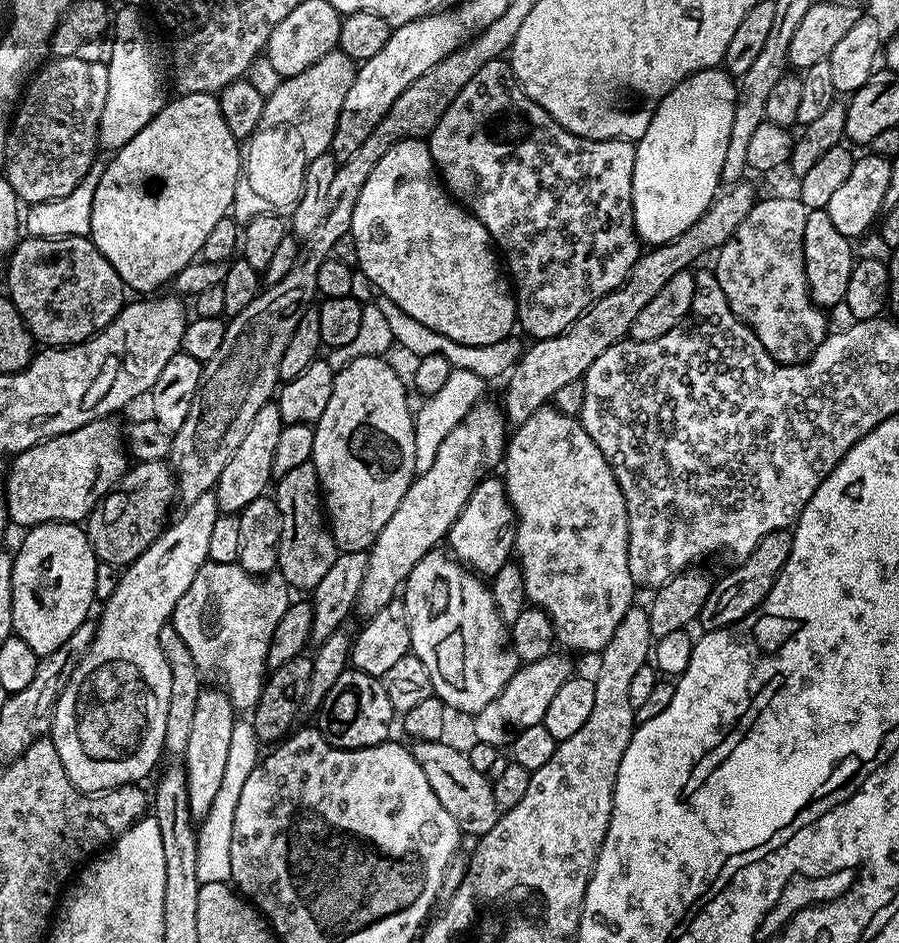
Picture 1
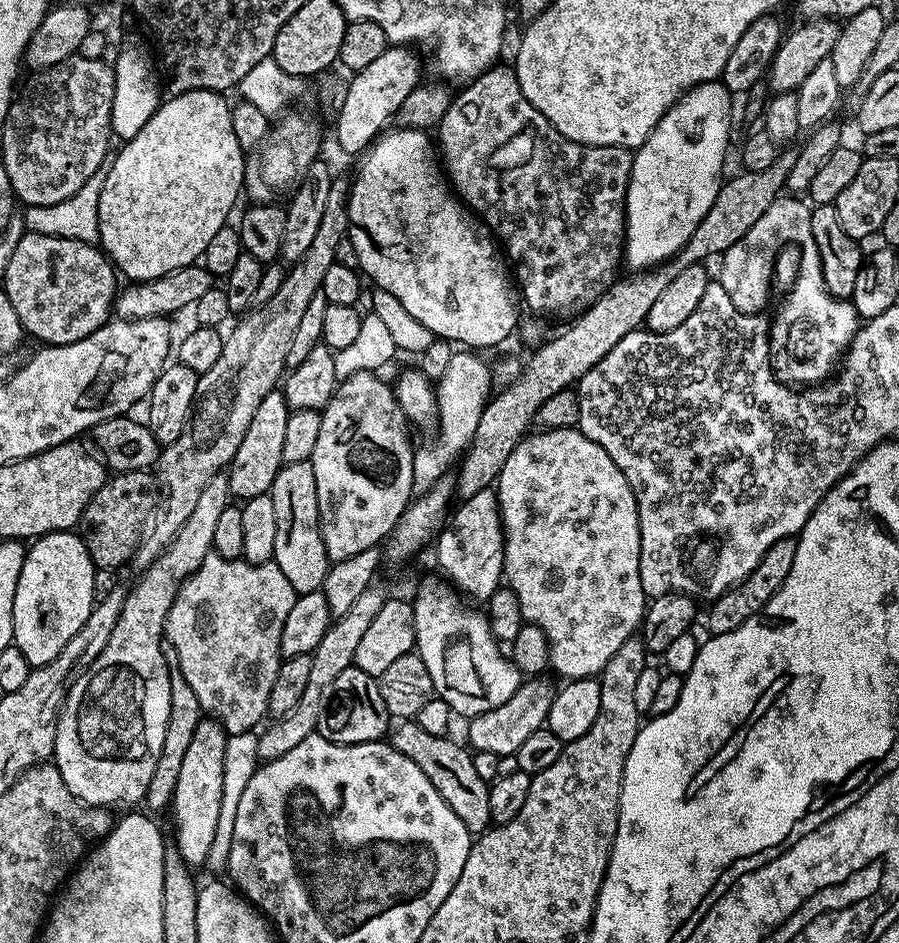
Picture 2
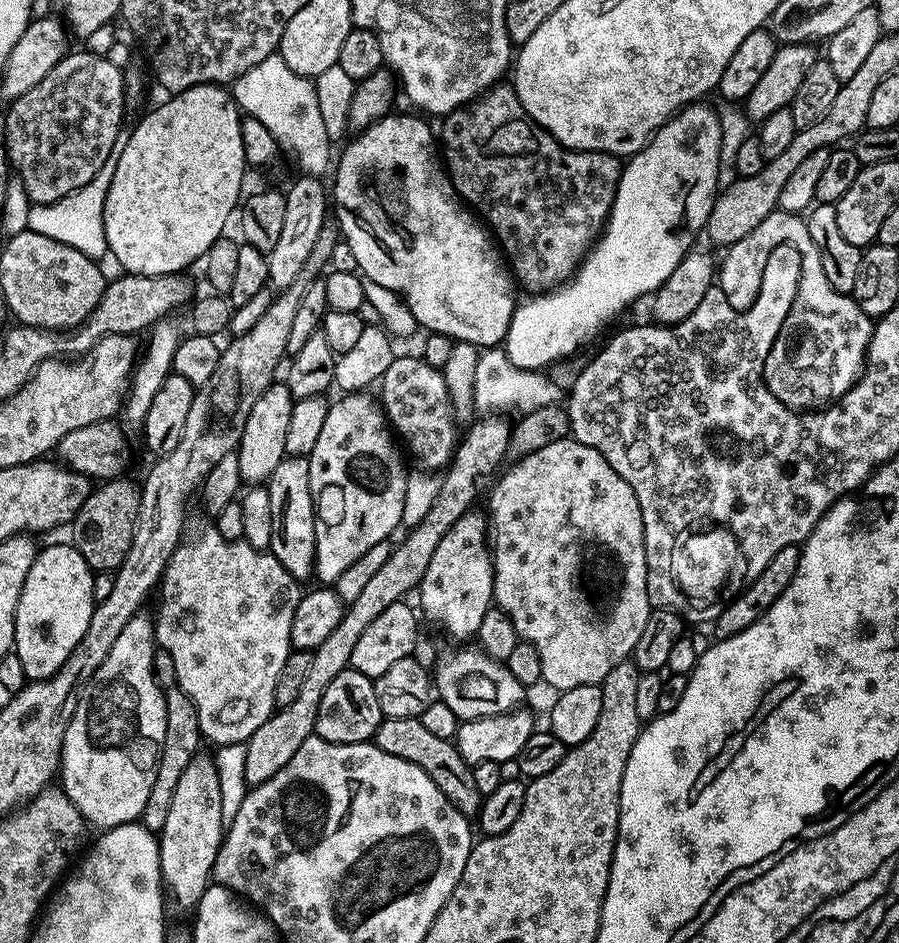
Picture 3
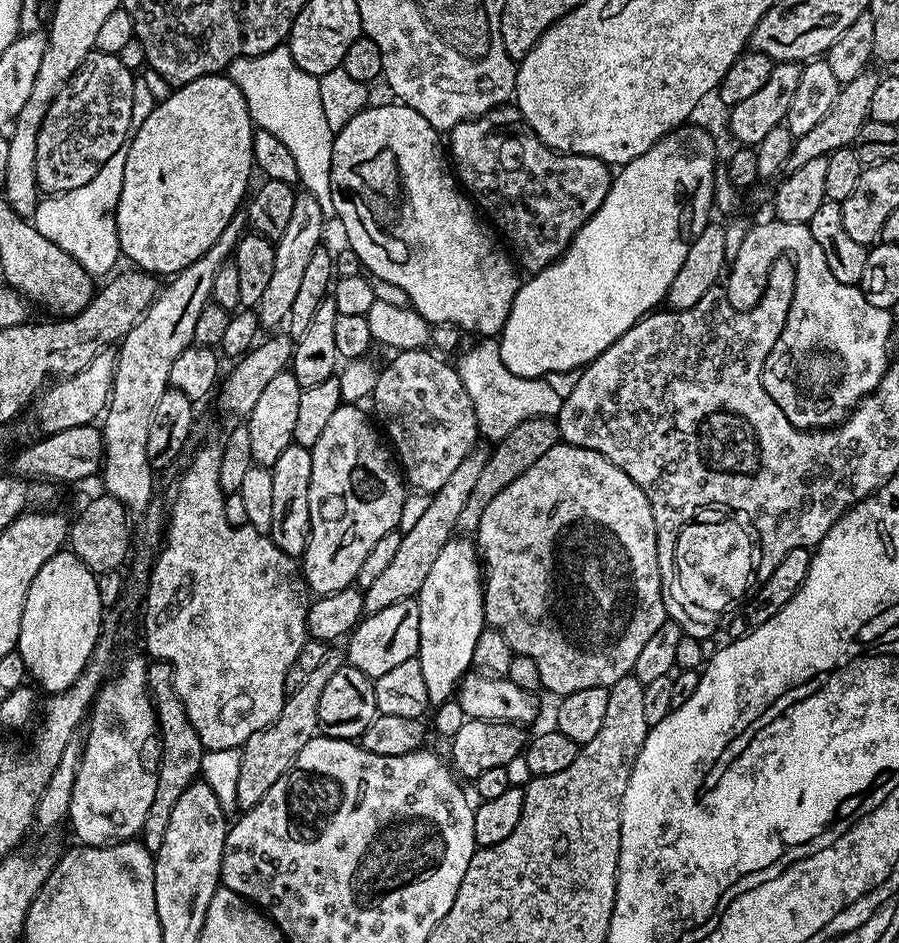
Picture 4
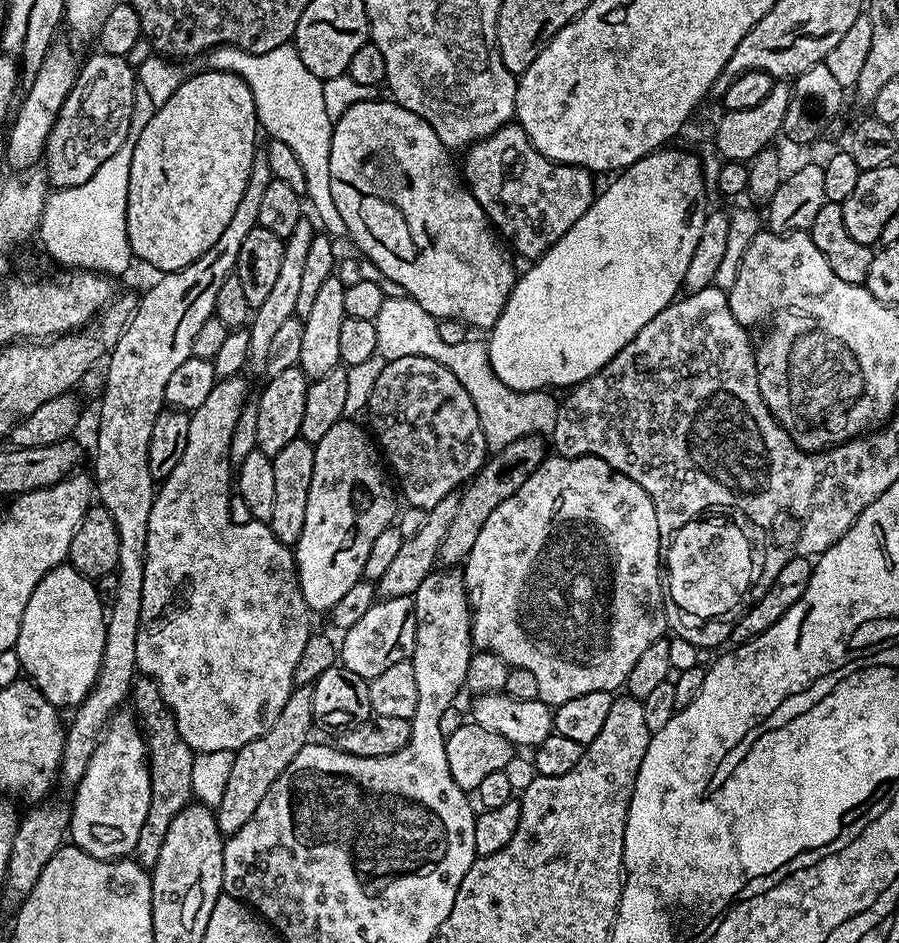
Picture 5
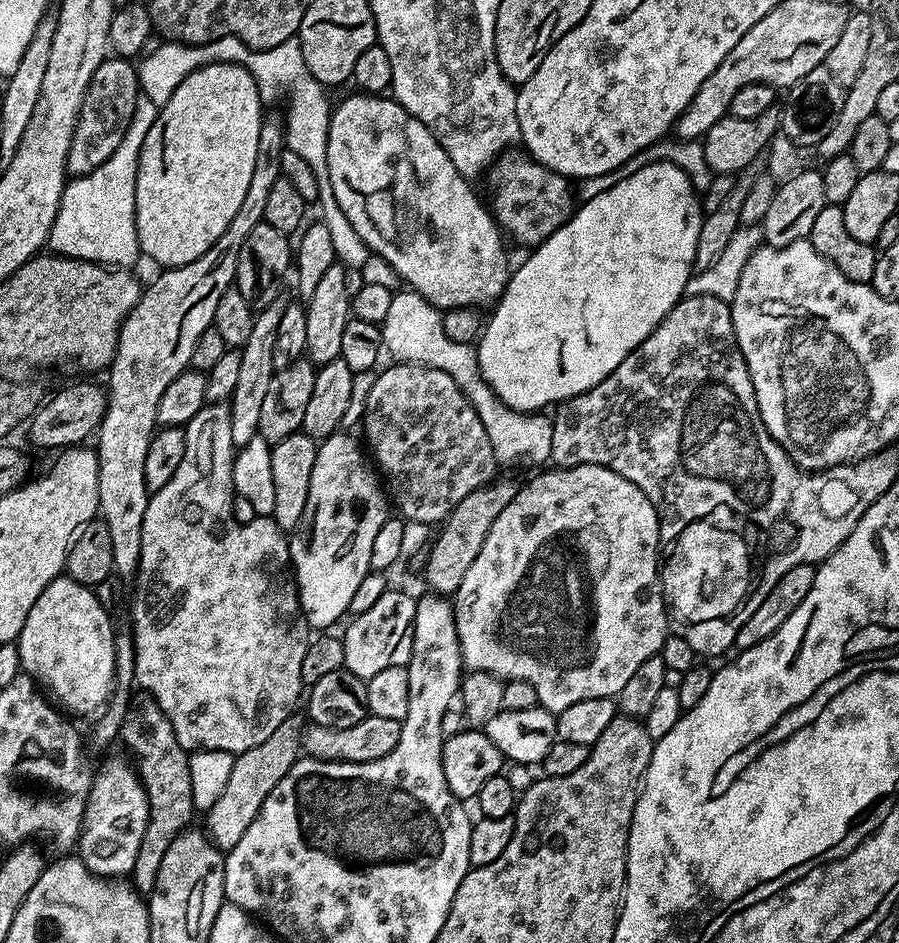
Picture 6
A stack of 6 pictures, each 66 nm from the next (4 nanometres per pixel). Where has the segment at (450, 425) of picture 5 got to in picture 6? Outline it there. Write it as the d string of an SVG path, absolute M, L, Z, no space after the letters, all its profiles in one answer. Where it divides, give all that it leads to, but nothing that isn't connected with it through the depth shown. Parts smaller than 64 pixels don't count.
M397 362L389 365L385 372L376 372L374 386L370 386L362 421L363 443L382 477L395 511L397 508L405 521L436 526L452 513L466 494L474 494L474 490L492 481L497 475L498 463L481 419L454 379L429 365Z

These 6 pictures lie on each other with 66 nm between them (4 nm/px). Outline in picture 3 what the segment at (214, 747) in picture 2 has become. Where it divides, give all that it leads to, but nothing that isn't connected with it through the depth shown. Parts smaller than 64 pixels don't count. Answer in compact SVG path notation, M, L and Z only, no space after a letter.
M196 755L178 778L178 790L174 790L174 798L170 802L170 814L166 814L166 826L158 834L160 842L160 875L167 891L188 910L195 909L196 903L208 889L210 877L216 866L216 855L224 840L226 825L222 822L222 790L218 782L216 761L211 755Z

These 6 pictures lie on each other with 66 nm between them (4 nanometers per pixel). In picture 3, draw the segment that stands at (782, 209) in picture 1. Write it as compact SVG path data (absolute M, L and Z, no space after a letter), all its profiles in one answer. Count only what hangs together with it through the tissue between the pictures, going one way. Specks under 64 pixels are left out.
M783 210L771 212L769 216L762 218L762 222L758 222L758 226L754 226L754 230L746 234L746 238L734 242L723 253L724 261L721 259L718 264L718 285L734 310L747 310L759 296L766 258L776 246L783 243L794 244L801 254L801 282L792 309L765 360L764 379L768 389L787 407L795 410L820 410L837 403L863 376L867 363L868 338L872 334L874 320L857 306L849 293L839 292L834 290L834 286L830 286L830 278L826 278L826 270L822 270L818 246L814 246L814 238L810 238L807 219L803 215Z

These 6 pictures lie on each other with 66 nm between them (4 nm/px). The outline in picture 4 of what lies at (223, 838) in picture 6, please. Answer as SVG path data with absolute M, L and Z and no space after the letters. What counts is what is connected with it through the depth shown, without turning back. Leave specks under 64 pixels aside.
M329 651L322 658L322 662L316 668L309 668L304 673L304 681L298 687L291 689L290 695L285 699L278 718L268 728L258 730L246 738L246 742L240 748L240 773L238 774L238 792L236 807L240 810L253 808L286 774L286 770L292 766L294 758L298 758L298 750L306 746L312 737L317 735L320 723L318 722L318 698L322 698L322 689L326 682L341 668L342 656Z

